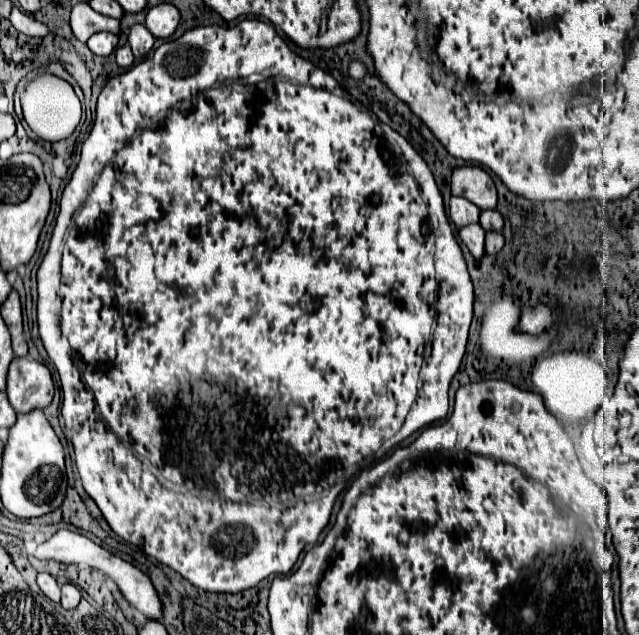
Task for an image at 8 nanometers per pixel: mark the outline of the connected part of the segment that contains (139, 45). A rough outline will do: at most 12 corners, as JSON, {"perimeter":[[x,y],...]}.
{"perimeter":[[144,25],[130,27],[128,43],[136,59],[148,55],[154,35]]}

